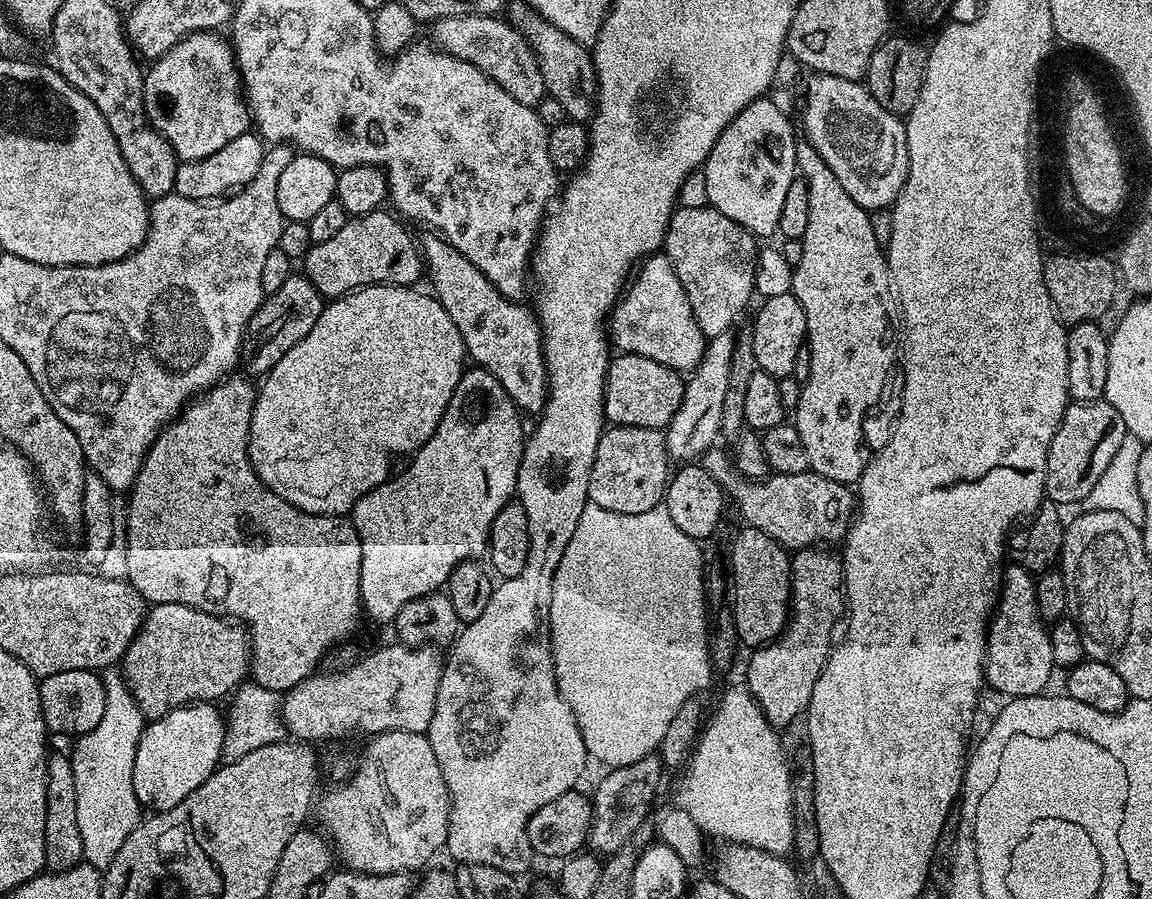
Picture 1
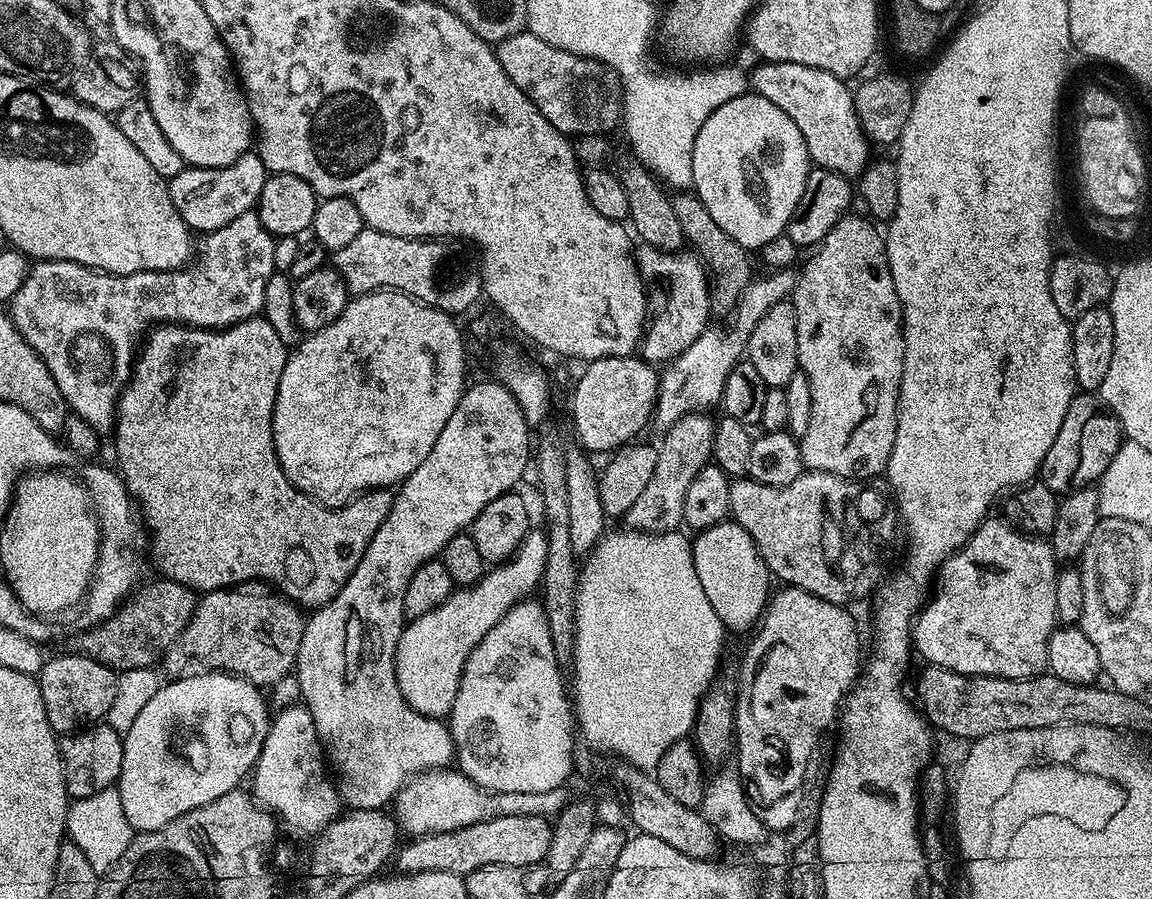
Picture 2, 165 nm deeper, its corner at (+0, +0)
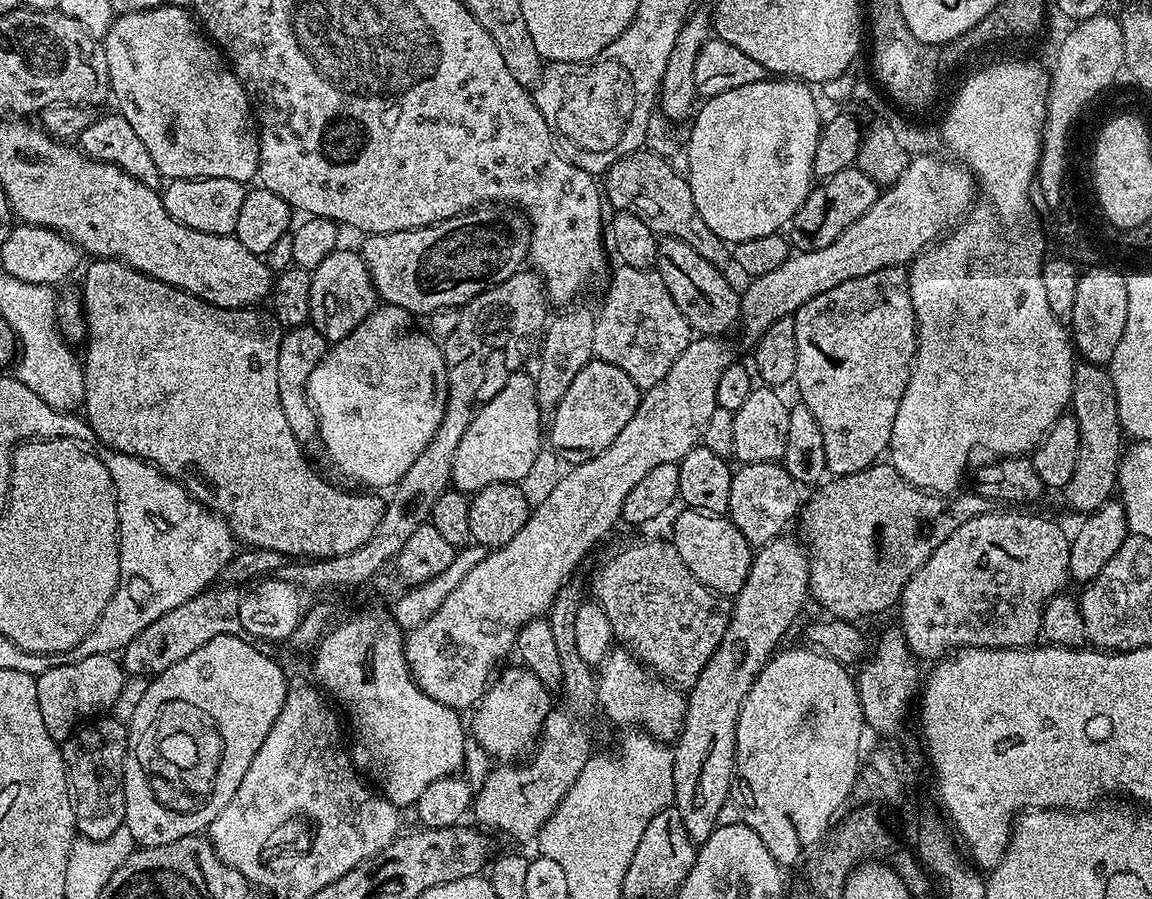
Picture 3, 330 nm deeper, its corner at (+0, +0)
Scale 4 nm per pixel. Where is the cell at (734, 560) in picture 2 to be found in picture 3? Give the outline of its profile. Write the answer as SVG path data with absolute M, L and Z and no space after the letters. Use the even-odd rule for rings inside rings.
M685 507L683 511L676 512L676 521L672 523L670 533L672 545L678 550L682 562L686 562L690 574L694 574L702 586L714 590L719 596L736 597L746 582L746 574L750 574L753 545L742 538L742 530L738 530L727 515L705 514L690 507Z

